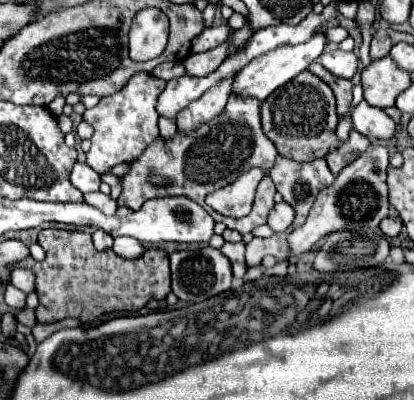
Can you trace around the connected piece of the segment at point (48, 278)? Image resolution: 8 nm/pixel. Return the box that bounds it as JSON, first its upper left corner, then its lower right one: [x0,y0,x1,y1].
[16,230,170,324]

